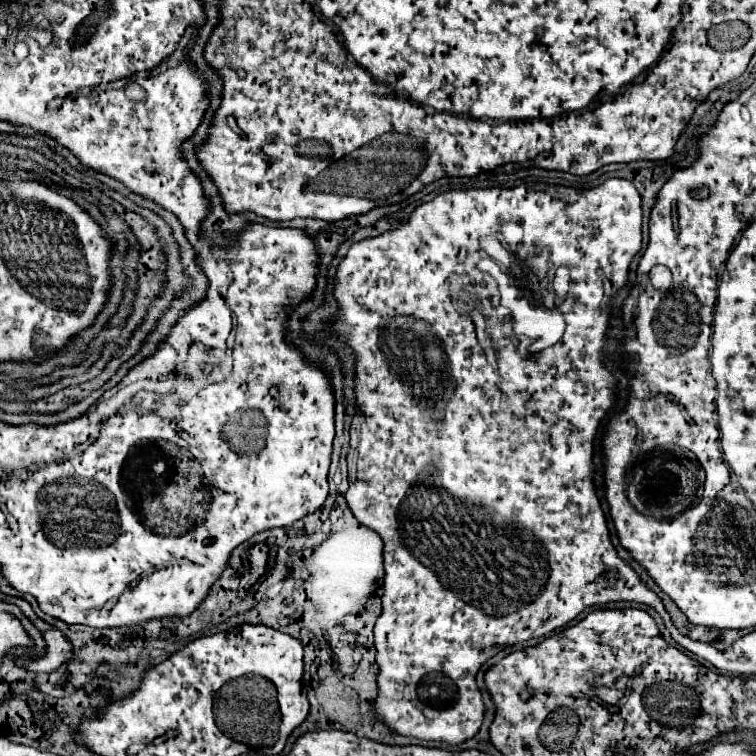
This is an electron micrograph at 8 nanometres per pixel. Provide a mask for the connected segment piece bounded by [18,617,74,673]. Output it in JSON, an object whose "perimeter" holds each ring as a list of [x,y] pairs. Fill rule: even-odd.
{"perimeter":[[[38,617],[38,621],[34,625],[42,631],[42,635],[44,635],[44,639],[48,643],[48,653],[46,653],[44,659],[18,661],[18,665],[28,665],[28,669],[36,669],[36,673],[54,673],[60,665],[74,659],[74,647],[72,647],[72,643],[68,643],[66,635],[58,627],[48,625],[40,617]]]}

